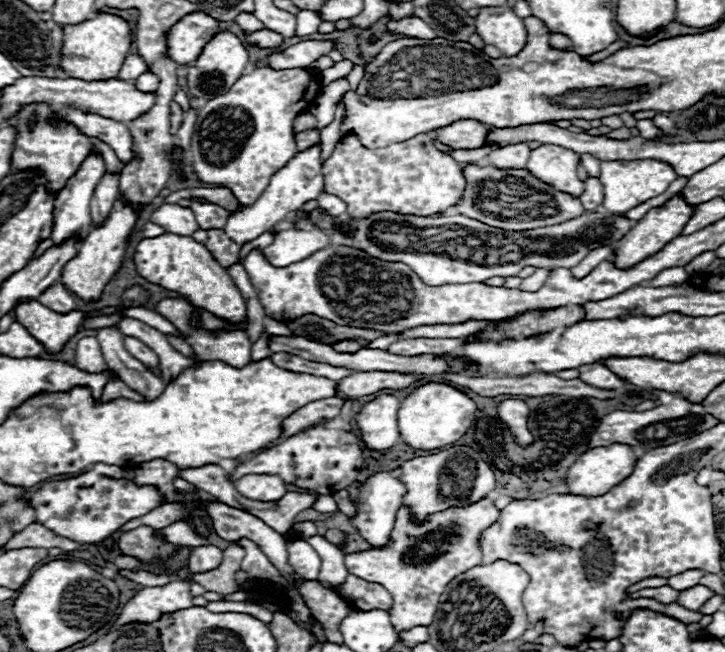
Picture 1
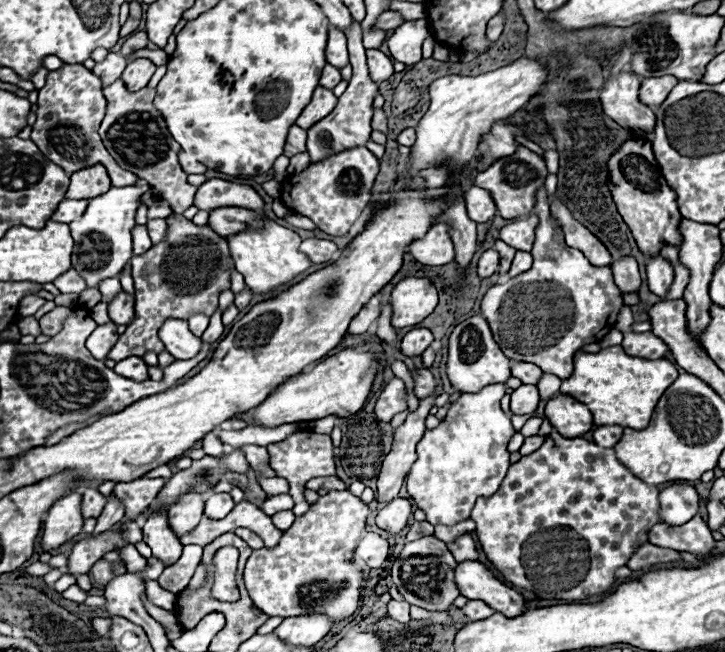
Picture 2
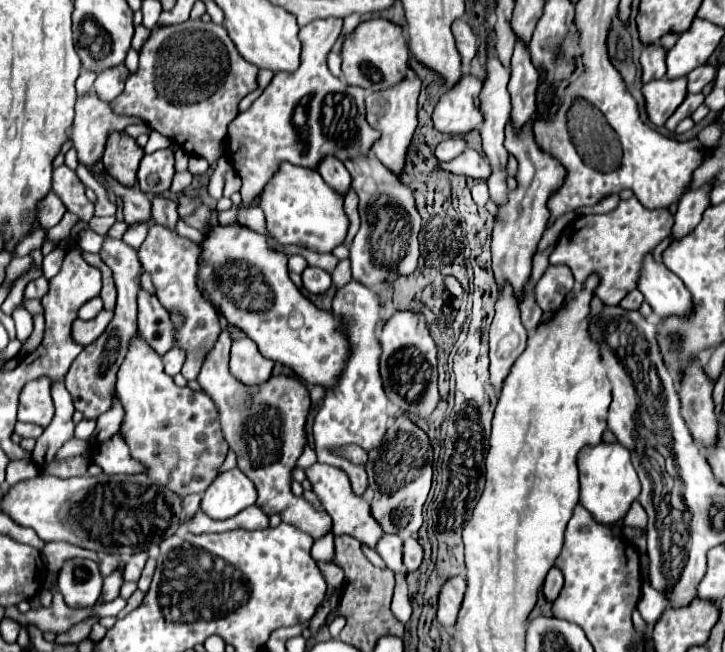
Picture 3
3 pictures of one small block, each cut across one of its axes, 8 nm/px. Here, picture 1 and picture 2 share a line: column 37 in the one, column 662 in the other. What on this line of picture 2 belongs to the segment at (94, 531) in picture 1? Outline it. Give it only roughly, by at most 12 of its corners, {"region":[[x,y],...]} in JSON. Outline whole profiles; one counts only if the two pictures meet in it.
{"region":[[688,484],[662,490],[662,522],[684,524],[698,512]]}

